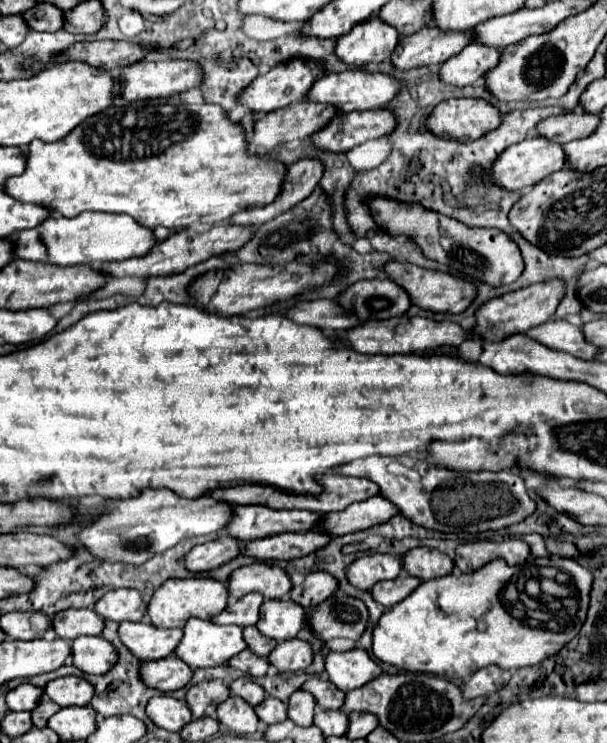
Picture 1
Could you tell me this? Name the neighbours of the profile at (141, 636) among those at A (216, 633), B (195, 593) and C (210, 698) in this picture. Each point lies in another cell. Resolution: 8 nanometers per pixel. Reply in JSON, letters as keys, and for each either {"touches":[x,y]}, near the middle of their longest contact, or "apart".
{"A":{"touches":[178,641]},"B":{"touches":[160,626]},"C":"apart"}

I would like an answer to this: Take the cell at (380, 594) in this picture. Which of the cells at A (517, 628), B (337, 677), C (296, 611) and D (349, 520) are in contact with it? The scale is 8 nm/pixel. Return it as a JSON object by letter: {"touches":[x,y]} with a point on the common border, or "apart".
{"A":{"touches":[404,598]},"B":"apart","C":"apart","D":"apart"}

